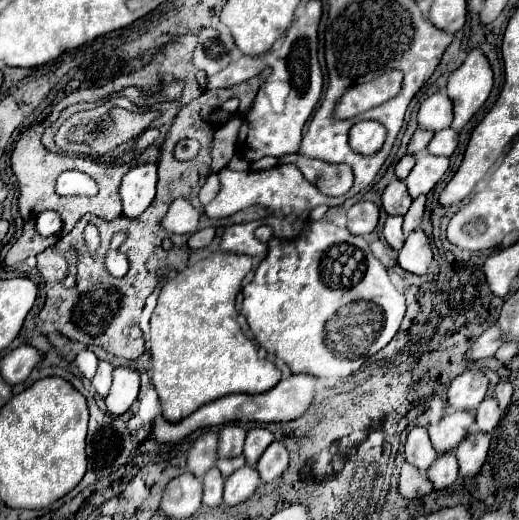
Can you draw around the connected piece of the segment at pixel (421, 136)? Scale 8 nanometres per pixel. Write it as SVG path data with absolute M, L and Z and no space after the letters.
M417 128L415 134L413 134L413 138L411 138L411 142L409 142L409 146L407 146L407 152L409 152L409 154L419 154L419 152L423 152L423 150L427 148L431 136L433 136L433 132L423 130L423 128Z

